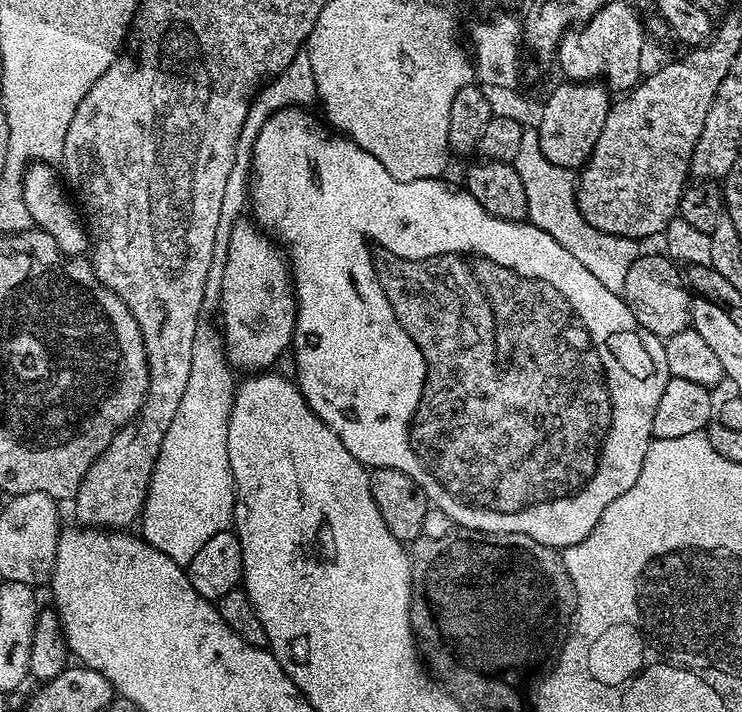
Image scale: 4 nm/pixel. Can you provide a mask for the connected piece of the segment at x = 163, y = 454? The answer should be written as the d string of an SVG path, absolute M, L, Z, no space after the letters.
M207 322L199 323L196 341L194 342L194 355L192 361L190 361L190 378L186 382L185 392L182 393L182 402L178 402L178 414L174 414L174 422L170 422L170 430L166 430L166 438L162 438L160 457L156 459L156 469L152 472L152 483L148 485L148 501L144 504L142 513L142 525L144 524L142 539L147 542L150 548L156 549L159 555L170 557L173 564L188 565L194 558L194 554L198 554L198 550L202 550L202 546L206 546L206 542L210 542L210 538L214 538L214 534L225 531L234 520L236 484L232 480L232 463L228 453L228 415L232 412L232 402L236 398L238 384L237 381L232 381L232 375L234 375L233 369L230 367L228 358L224 354L223 331L217 325L215 328L214 325L207 324Z

